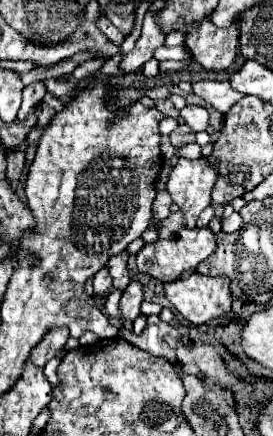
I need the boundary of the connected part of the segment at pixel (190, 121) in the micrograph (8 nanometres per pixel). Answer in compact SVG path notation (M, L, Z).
M186 105L182 111L180 111L182 119L186 121L186 125L192 129L192 131L204 131L208 127L208 111L204 107L198 107L198 105Z

